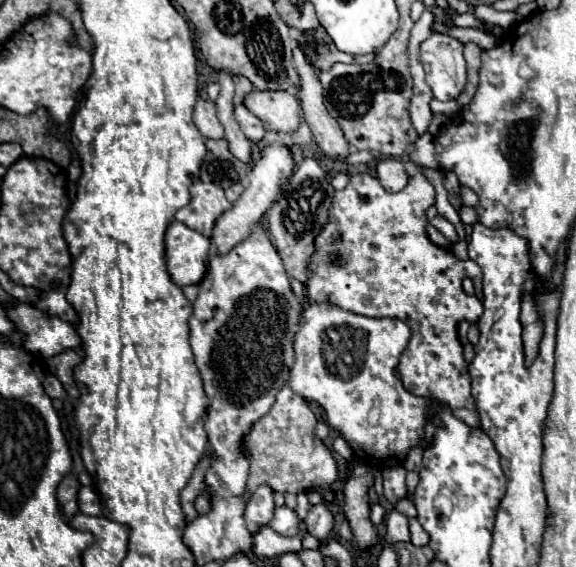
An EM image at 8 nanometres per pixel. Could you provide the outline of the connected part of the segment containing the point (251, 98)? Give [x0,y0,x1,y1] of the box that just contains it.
[244,89,300,133]

